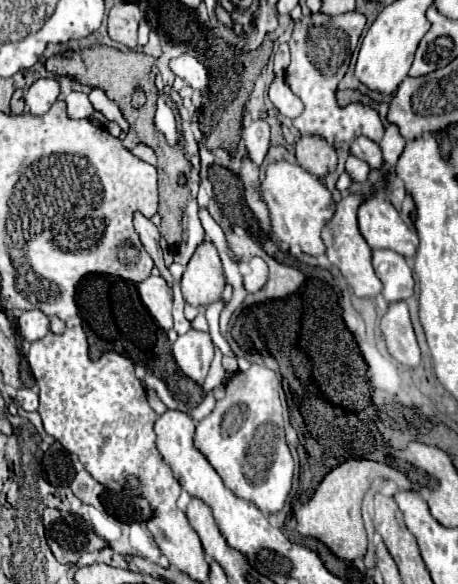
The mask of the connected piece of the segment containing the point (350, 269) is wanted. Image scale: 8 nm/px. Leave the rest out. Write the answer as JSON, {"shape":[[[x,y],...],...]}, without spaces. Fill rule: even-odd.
{"shape":[[[348,194],[344,196],[338,204],[336,204],[336,210],[334,210],[334,216],[332,220],[324,226],[322,230],[322,242],[326,244],[328,248],[328,258],[334,266],[338,266],[338,270],[342,272],[344,280],[350,284],[350,288],[354,290],[356,296],[360,298],[374,298],[382,292],[382,282],[378,280],[374,268],[372,268],[372,250],[370,246],[366,244],[364,236],[360,234],[358,230],[358,220],[356,220],[356,212],[358,212],[358,206],[366,200],[366,194]]]}

